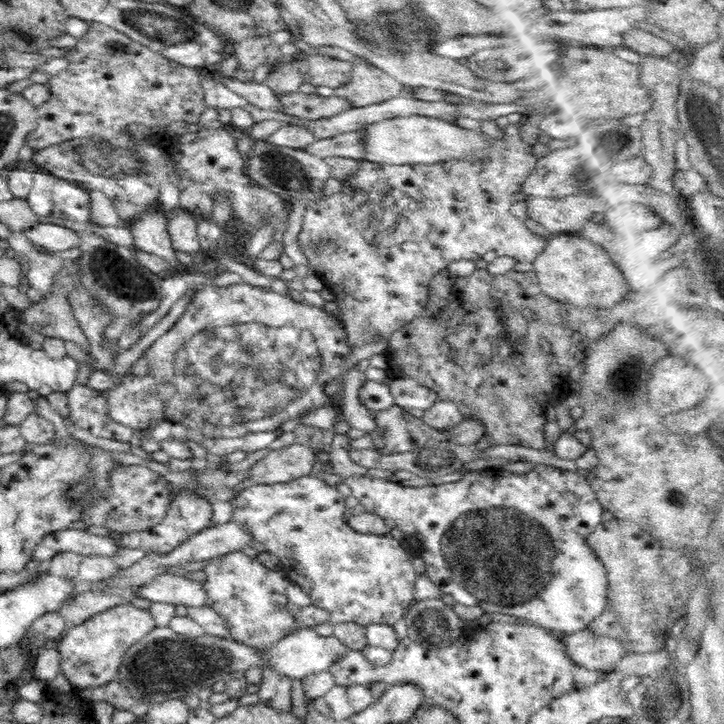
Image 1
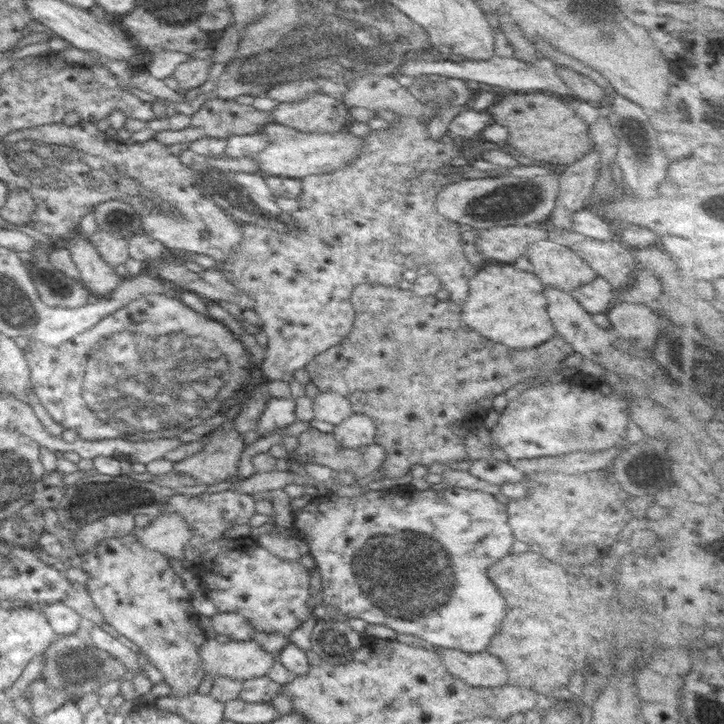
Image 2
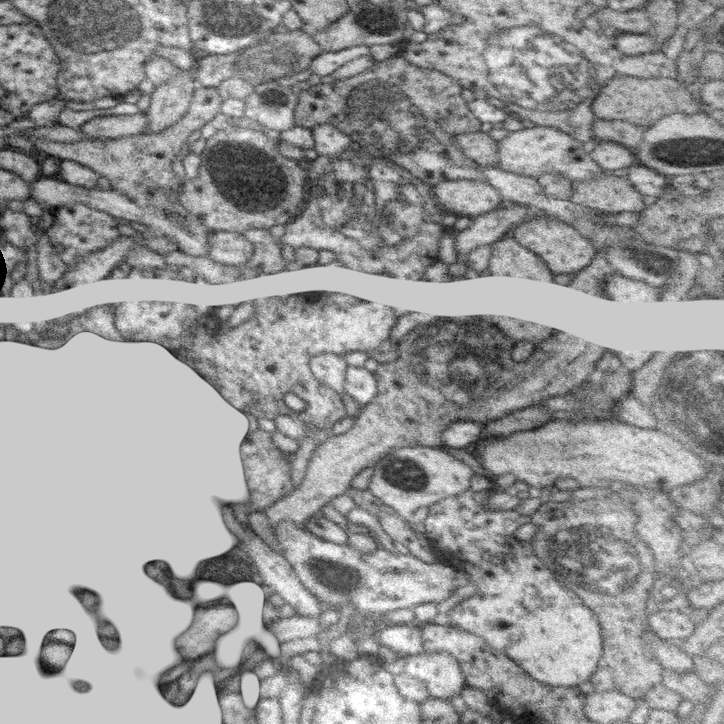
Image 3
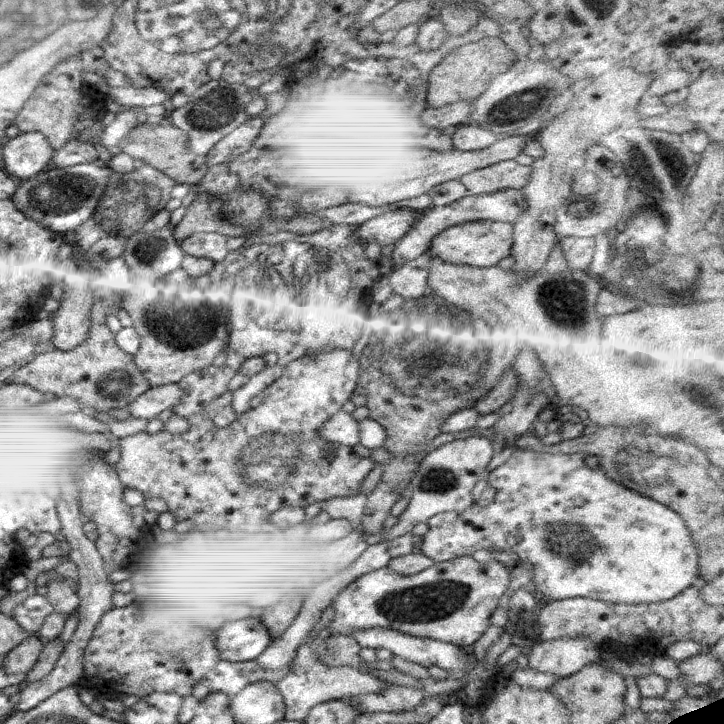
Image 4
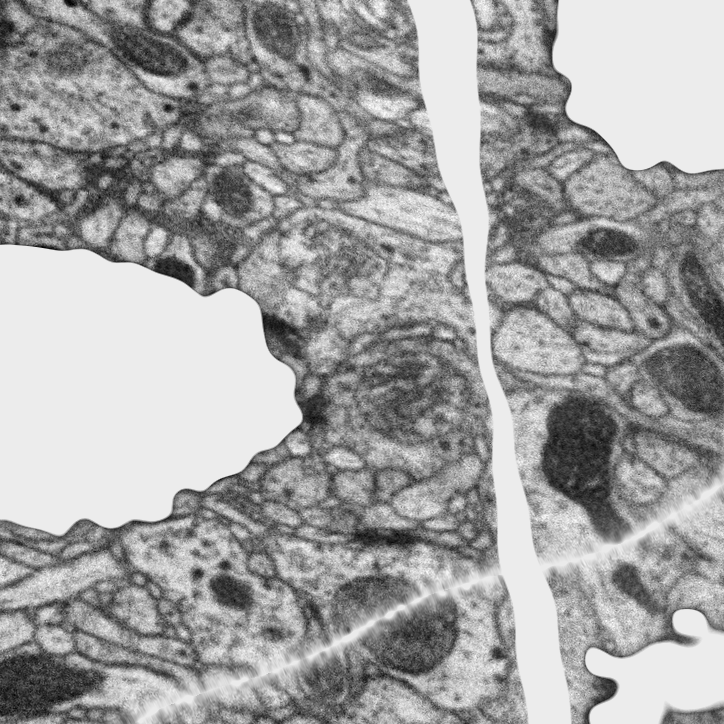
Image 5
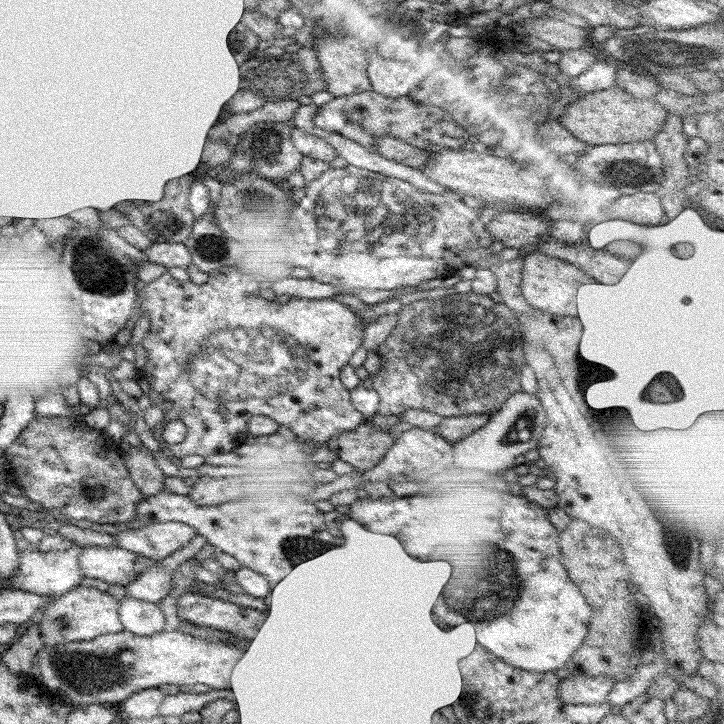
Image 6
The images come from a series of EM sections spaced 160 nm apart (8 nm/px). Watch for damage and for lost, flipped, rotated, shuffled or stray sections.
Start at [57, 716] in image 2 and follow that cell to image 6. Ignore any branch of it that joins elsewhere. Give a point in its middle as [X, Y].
[146, 703]

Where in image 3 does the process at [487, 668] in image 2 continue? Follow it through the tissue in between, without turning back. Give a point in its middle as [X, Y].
[602, 707]

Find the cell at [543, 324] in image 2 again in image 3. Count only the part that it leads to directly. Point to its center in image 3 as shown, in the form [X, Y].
[563, 250]

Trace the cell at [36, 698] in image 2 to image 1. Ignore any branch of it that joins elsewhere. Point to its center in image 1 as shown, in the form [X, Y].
[113, 693]

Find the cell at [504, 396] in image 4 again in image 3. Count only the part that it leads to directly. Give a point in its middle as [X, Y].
[526, 419]

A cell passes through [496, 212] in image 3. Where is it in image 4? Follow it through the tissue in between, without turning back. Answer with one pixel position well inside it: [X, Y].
[507, 205]

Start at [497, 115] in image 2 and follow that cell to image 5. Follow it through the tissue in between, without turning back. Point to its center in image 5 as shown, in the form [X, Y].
[604, 187]

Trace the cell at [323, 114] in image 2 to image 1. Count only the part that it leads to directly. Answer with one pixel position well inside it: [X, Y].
[368, 86]

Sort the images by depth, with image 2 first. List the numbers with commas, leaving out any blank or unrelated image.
2, 1, 5, 6, 4, 3

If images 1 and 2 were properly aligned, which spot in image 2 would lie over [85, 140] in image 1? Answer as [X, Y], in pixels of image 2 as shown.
[18, 138]

